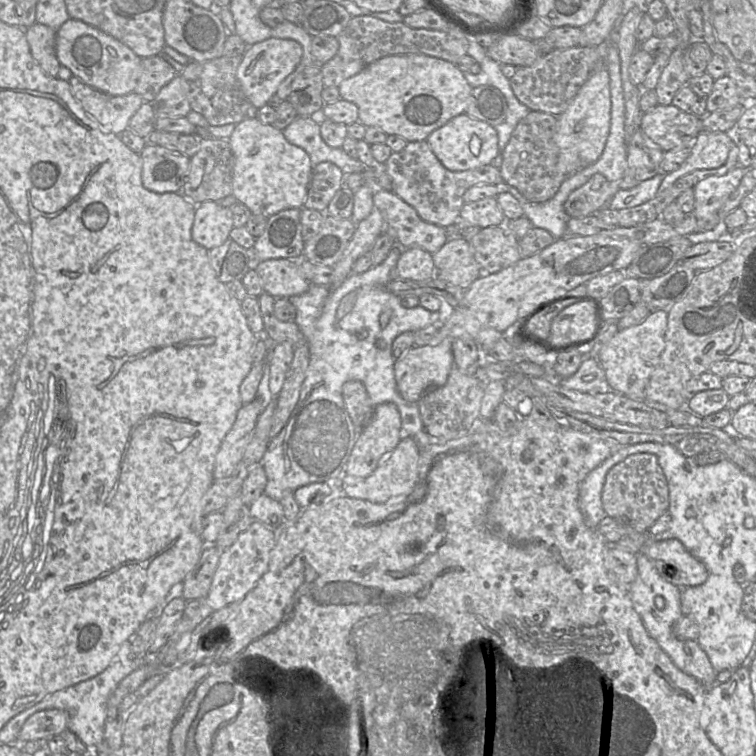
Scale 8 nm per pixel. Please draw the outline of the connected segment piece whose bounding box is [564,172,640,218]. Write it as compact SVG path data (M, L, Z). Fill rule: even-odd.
M627 172L620 181L609 181L600 173L594 174L584 185L569 194L564 203L565 212L574 218L594 215L607 207L619 190L631 189L639 183Z

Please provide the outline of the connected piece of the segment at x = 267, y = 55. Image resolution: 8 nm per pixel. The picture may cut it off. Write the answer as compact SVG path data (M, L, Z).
M270 37L249 46L243 54L236 76L248 100L260 108L277 92L282 81L291 74L302 58L302 46L292 39Z

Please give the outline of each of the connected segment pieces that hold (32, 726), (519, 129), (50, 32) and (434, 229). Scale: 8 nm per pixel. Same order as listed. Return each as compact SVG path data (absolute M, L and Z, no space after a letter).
M60 709L38 711L30 716L22 726L17 742L51 739L67 729L69 714Z
M530 111L517 124L502 153L499 169L504 182L533 203L551 199L566 179L558 171L558 148L554 142L556 123L557 118L553 114Z
M36 22L24 30L33 58L45 74L50 77L58 77L61 64L56 55L57 31Z
M377 188L373 194L373 204L381 212L386 222L385 231L392 235L396 239L397 246L403 249L417 247L433 254L450 238L448 229L421 219L416 210L393 191Z

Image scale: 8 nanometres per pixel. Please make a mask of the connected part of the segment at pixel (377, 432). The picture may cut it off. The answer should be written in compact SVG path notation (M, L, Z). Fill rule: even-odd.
M394 403L374 407L369 423L359 432L344 476L366 478L402 438L401 417Z

